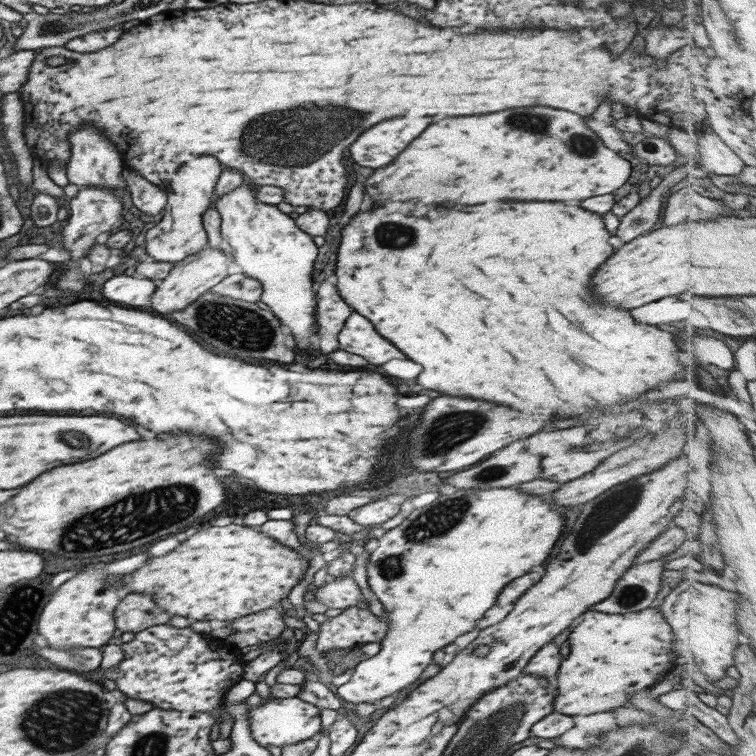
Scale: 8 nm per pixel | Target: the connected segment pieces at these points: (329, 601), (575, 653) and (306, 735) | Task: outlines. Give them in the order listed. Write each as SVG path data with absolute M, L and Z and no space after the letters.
M352 576L328 578L326 585L317 588L315 596L315 600L329 608L344 609L349 606L358 606L360 602L366 600Z
M650 606L638 612L626 614L606 614L588 609L568 635L570 654L562 659L558 686L555 696L555 710L570 716L588 716L595 712L608 712L619 706L629 704L629 698L635 692L654 692L657 690L657 678L673 666L675 636L672 627L664 620L659 608Z
M274 697L264 705L252 707L249 715L249 727L254 740L266 748L270 745L282 748L289 744L296 744L316 737L321 732L321 710L298 697Z

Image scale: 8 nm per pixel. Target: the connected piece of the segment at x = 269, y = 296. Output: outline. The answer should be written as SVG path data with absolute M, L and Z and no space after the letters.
M244 182L234 190L220 195L215 208L221 216L221 237L233 253L235 262L241 266L243 273L250 278L258 279L262 285L260 304L270 309L276 318L290 327L296 346L303 351L317 347L317 327L315 312L318 298L312 289L311 272L319 248L309 234L297 227L295 220L282 213L277 205L263 203L257 197L257 187Z

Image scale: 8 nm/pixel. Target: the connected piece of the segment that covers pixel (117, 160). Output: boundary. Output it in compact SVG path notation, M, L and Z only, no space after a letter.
M90 124L82 126L80 130L70 134L69 143L71 155L66 165L68 182L82 187L112 189L122 195L122 189L127 186L121 176L123 160L116 150L116 146L100 130L96 130Z

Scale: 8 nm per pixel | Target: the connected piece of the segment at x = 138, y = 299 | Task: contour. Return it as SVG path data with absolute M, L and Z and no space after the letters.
M115 274L102 286L103 295L122 306L136 309L148 309L157 281L142 279L139 276Z

